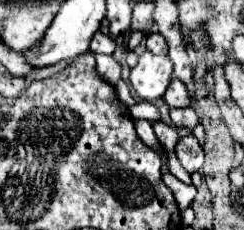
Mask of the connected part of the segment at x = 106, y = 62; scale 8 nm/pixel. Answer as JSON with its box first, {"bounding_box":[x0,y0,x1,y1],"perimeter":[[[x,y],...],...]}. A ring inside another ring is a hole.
{"bounding_box":[97,54,121,86],"perimeter":[[[105,54],[97,56],[97,68],[99,68],[99,74],[105,80],[109,80],[113,86],[121,78],[121,66],[119,66],[119,62],[113,56],[105,56]]]}

